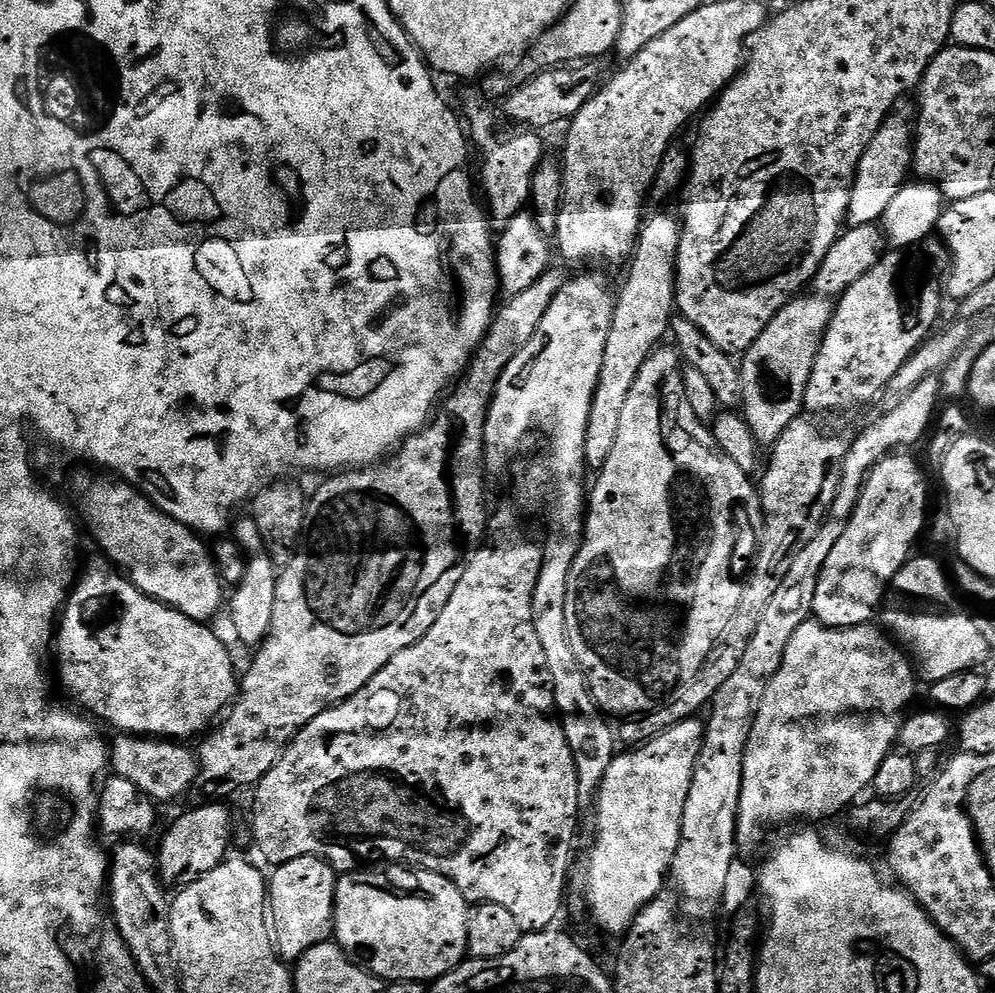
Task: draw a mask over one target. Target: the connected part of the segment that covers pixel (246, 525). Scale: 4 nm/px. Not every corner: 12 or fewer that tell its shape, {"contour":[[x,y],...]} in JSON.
{"contour":[[250,518],[234,539],[247,557],[235,585],[232,628],[259,646],[274,618],[278,565]]}

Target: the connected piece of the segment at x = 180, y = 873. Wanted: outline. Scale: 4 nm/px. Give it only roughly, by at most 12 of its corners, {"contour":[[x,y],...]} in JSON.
{"contour":[[224,804],[184,812],[158,847],[160,881],[179,890],[229,855]]}

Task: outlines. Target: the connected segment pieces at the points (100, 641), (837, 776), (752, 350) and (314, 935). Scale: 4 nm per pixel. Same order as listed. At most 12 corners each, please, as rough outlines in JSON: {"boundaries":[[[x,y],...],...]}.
{"boundaries":[[[103,559],[60,680],[120,734],[188,742],[238,695],[207,623]],[[869,622],[794,630],[752,720],[736,846],[852,808],[913,661]],[[829,297],[778,310],[738,364],[739,407],[771,449],[805,411]],[[319,856],[271,869],[276,954],[333,939],[338,872]]]}

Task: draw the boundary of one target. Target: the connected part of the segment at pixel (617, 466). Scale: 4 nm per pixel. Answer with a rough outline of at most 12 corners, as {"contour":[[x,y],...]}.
{"contour":[[638,370],[586,500],[566,634],[597,705],[667,704],[738,598],[753,477]]}

